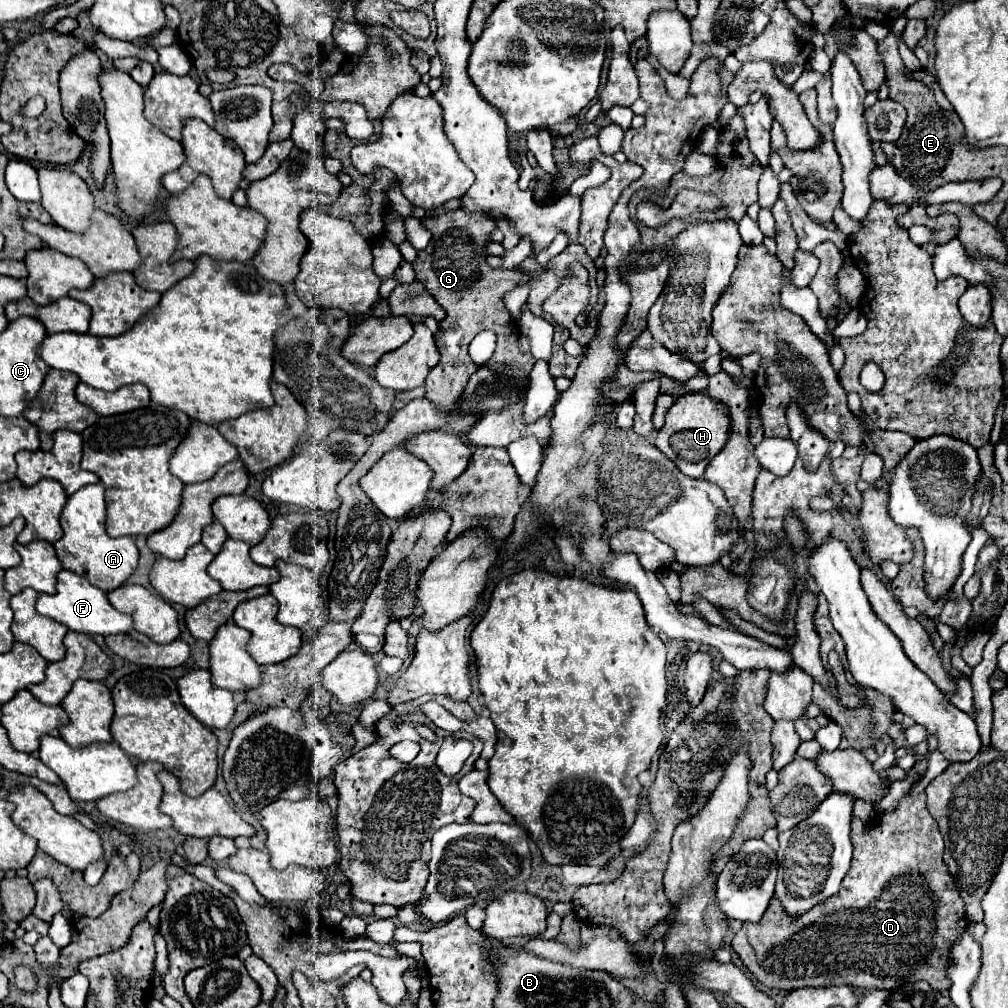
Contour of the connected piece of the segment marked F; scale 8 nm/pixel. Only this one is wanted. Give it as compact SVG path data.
M60 570L56 576L56 594L40 594L36 600L36 610L42 616L48 616L52 620L62 622L64 626L68 626L74 632L84 632L84 634L100 634L100 636L108 636L108 634L120 634L120 632L128 632L132 630L132 616L124 614L124 612L116 612L106 594L96 588L90 586L86 578L68 572L68 570Z

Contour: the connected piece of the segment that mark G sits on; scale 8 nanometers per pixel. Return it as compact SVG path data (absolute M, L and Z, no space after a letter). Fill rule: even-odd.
M458 208L438 218L424 218L422 224L432 232L432 240L422 250L424 262L414 262L412 266L416 278L446 310L446 318L440 322L438 334L434 334L442 358L438 366L432 368L426 376L426 398L448 418L448 424L456 434L464 434L480 418L472 412L458 412L460 394L464 392L468 378L478 370L478 366L468 356L468 344L480 330L492 330L498 336L496 350L486 362L486 368L510 372L516 374L516 380L526 380L532 366L536 364L534 356L520 352L518 324L512 324L512 316L502 304L504 292L516 288L520 274L494 270L486 264L486 244L490 242L488 234L496 228L496 222L486 214L466 214L462 208Z

